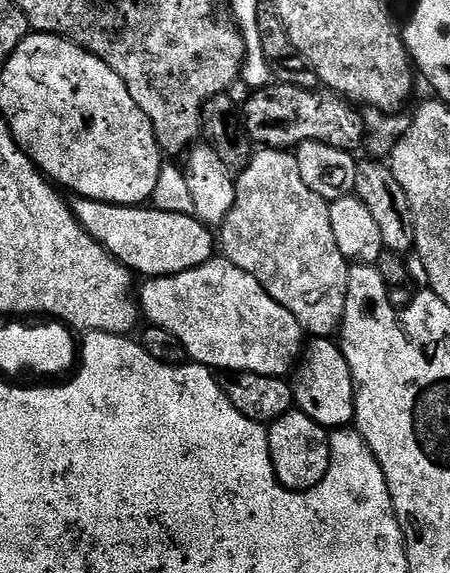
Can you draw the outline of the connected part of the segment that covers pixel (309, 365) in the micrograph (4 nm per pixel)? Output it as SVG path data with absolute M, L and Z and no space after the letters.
M314 336L305 343L292 374L294 405L316 424L346 428L354 420L354 381L341 345L326 336Z

